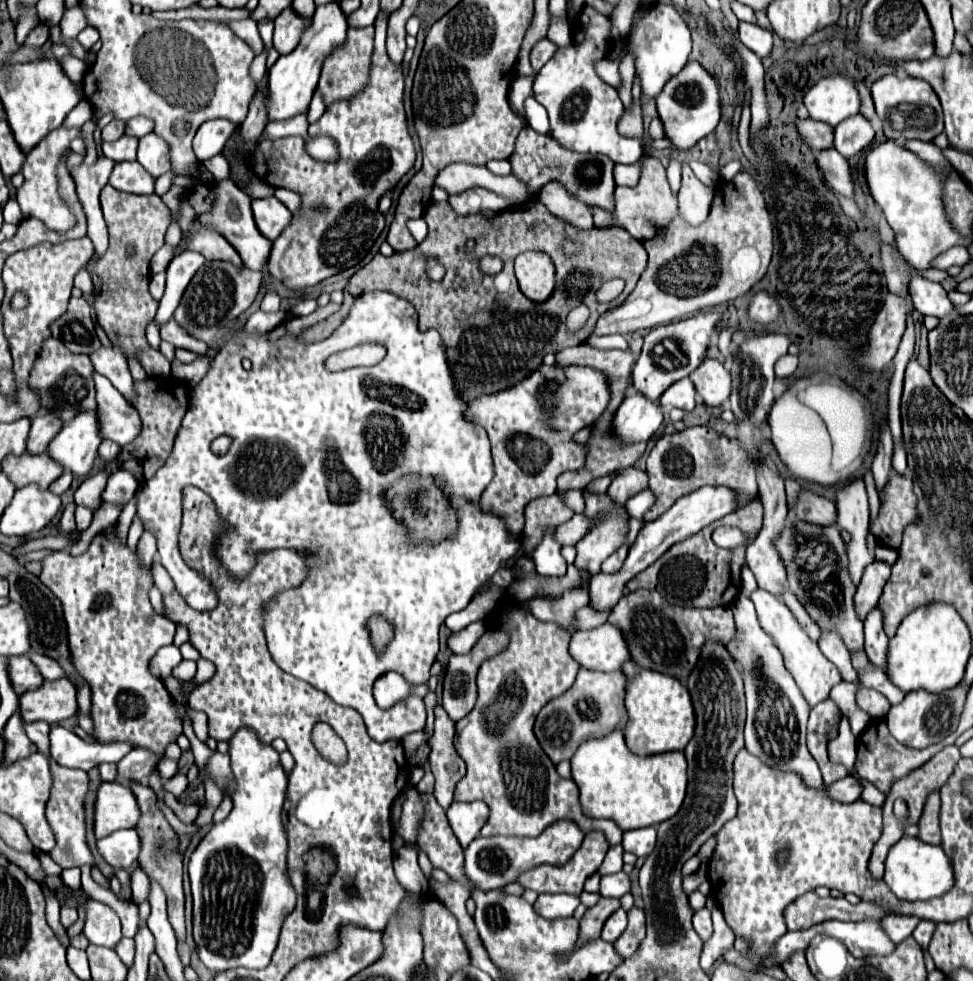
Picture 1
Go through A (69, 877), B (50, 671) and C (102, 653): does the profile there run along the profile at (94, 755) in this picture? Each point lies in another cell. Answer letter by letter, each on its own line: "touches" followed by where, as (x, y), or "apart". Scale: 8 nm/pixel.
A: apart
B: apart
C: touches (112, 742)

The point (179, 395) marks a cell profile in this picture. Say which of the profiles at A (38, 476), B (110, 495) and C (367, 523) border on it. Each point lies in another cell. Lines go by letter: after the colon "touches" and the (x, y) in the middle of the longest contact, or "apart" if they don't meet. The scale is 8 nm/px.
A: apart
B: touches (127, 472)
C: touches (173, 443)

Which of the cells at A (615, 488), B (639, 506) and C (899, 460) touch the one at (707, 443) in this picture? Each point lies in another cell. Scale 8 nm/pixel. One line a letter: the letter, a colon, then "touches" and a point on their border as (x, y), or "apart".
A: touches (648, 478)
B: touches (653, 501)
C: apart

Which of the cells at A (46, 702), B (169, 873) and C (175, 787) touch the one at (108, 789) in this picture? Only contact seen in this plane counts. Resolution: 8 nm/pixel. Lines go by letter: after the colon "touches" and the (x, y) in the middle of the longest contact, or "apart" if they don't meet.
A: apart
B: touches (137, 804)
C: apart

